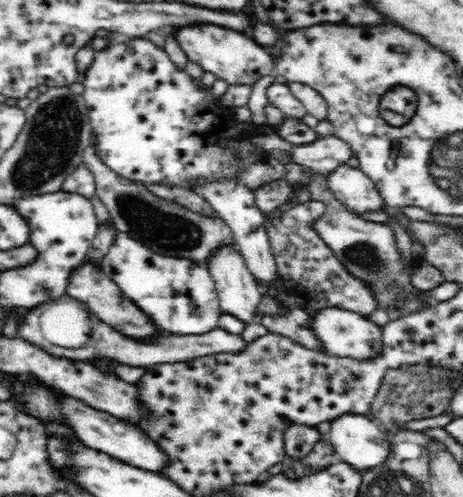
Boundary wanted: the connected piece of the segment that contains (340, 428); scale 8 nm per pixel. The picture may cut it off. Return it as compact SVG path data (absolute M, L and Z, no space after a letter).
M347 411L333 417L327 434L335 450L337 460L346 462L357 470L374 470L388 455L389 433L382 428L377 420L370 420L366 414Z

